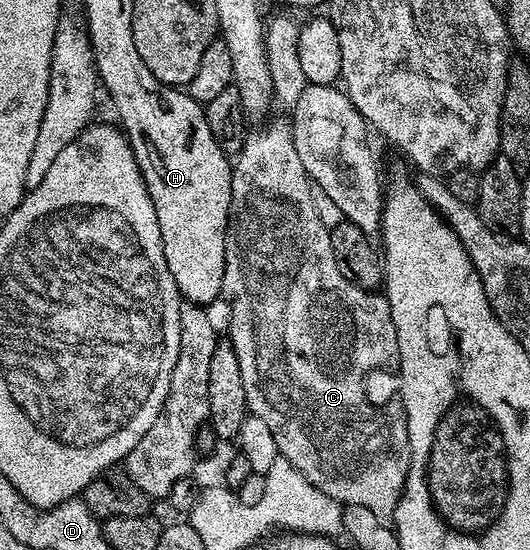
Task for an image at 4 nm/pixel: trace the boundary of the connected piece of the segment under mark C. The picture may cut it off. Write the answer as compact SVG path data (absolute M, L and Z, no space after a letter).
M283 120L266 121L267 128L260 132L248 131L243 137L243 149L237 153L231 169L231 205L227 219L227 237L225 238L225 278L223 279L222 299L231 307L231 333L229 339L233 350L237 350L237 362L241 365L241 379L245 381L245 398L252 416L259 416L273 438L277 441L277 450L290 464L297 466L321 494L329 494L341 505L356 504L365 506L365 510L376 516L378 520L391 522L395 519L397 502L403 497L403 487L411 465L409 450L409 434L407 433L407 417L403 414L402 403L392 398L388 404L374 404L367 397L367 379L374 372L387 372L398 369L399 347L397 346L397 330L393 326L393 314L386 295L361 286L353 286L333 258L331 233L317 218L317 208L313 206L310 193L312 182L305 166L301 166L301 158L297 158L297 146L293 142L291 124Z

